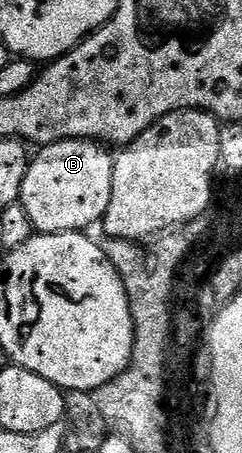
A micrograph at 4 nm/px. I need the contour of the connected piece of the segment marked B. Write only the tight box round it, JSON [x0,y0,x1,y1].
[20,139,114,235]

